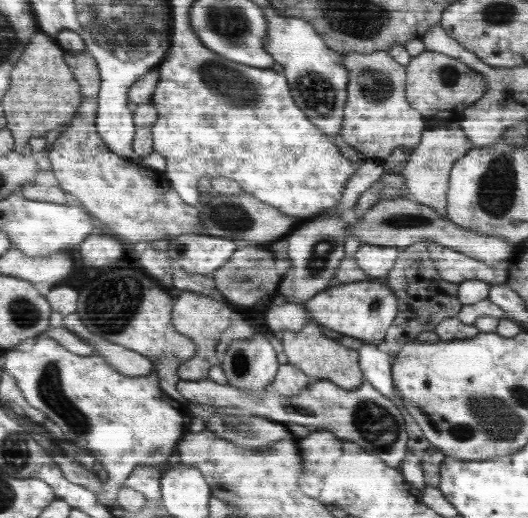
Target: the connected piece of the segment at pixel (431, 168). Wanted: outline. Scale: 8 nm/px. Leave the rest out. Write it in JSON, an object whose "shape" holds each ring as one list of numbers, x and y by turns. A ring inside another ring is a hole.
{"shape":[[450,120,449,125,444,127,431,127,423,131,419,147,413,150,413,153,408,157,407,164,401,171,411,201,433,207,439,214,445,216,450,169,473,147,474,145,469,141,469,137,465,135,457,120]]}

